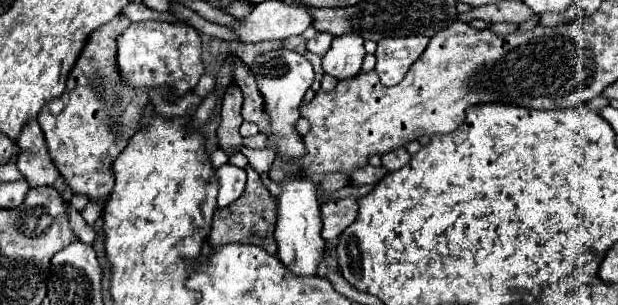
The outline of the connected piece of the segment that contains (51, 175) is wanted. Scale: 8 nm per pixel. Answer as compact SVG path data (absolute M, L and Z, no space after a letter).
M35 119L23 127L17 145L21 149L17 159L17 169L27 179L27 183L31 187L53 185L59 177L59 171L49 157L43 131Z

